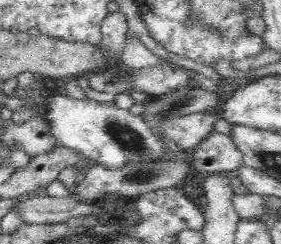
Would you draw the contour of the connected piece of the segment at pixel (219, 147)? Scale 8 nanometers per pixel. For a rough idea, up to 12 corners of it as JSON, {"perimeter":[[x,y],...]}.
{"perimeter":[[217,131],[190,150],[196,170],[245,166],[235,139]]}

